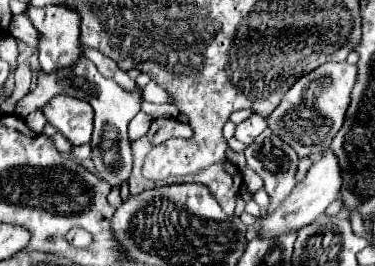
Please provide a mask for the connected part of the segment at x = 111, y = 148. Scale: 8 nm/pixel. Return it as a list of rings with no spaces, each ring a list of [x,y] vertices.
[[[82,59],[78,65],[64,69],[64,71],[54,71],[50,75],[40,73],[38,79],[38,87],[34,91],[30,91],[28,95],[24,95],[18,103],[16,103],[16,115],[18,117],[26,117],[28,113],[32,113],[34,109],[44,107],[46,101],[50,101],[52,95],[58,93],[68,93],[74,97],[82,97],[84,101],[88,101],[94,109],[94,133],[92,133],[92,161],[96,167],[96,175],[110,183],[112,187],[120,187],[122,183],[128,181],[130,173],[132,173],[132,147],[130,147],[130,139],[128,139],[128,121],[140,111],[140,89],[134,93],[124,91],[116,81],[106,79],[104,75],[100,75],[100,71],[96,69],[96,65],[88,59]]]

